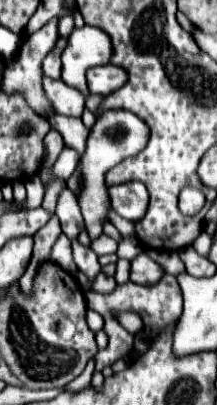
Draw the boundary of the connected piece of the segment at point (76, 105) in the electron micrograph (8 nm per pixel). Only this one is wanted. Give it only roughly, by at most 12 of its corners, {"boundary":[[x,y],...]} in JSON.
{"boundary":[[44,77],[44,91],[58,115],[80,117],[84,97],[78,89]]}

